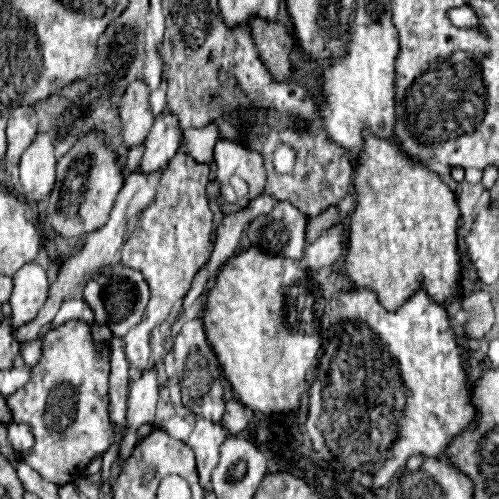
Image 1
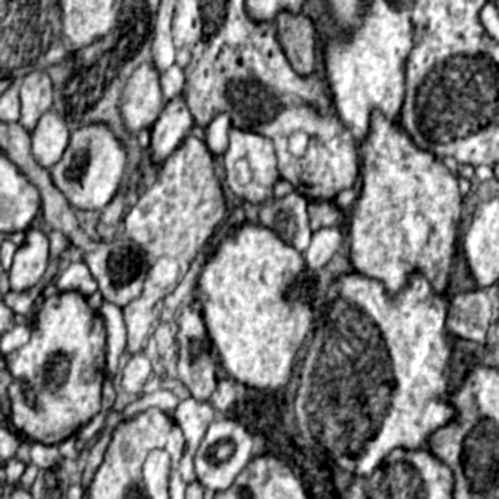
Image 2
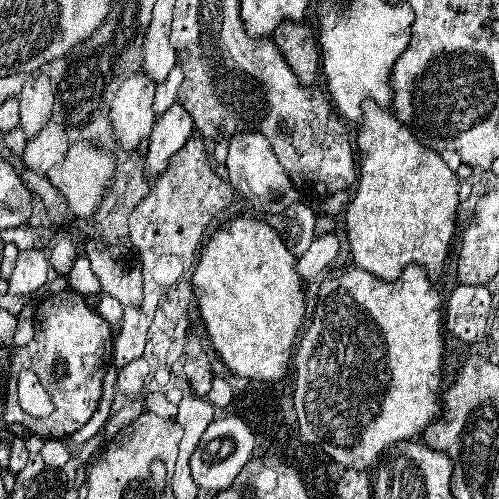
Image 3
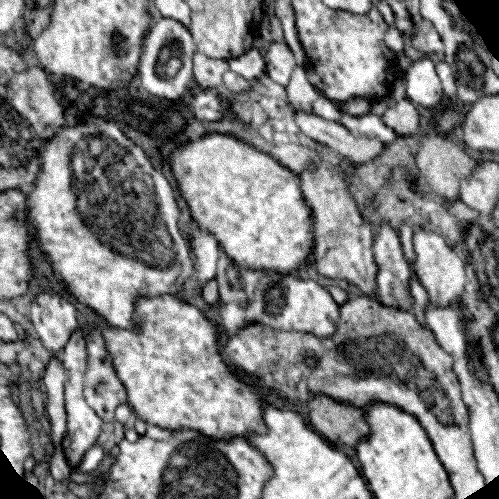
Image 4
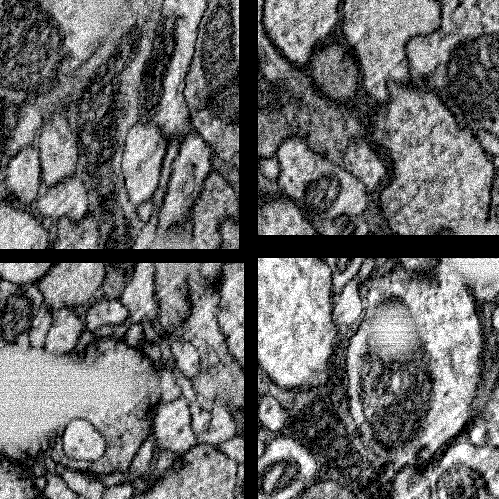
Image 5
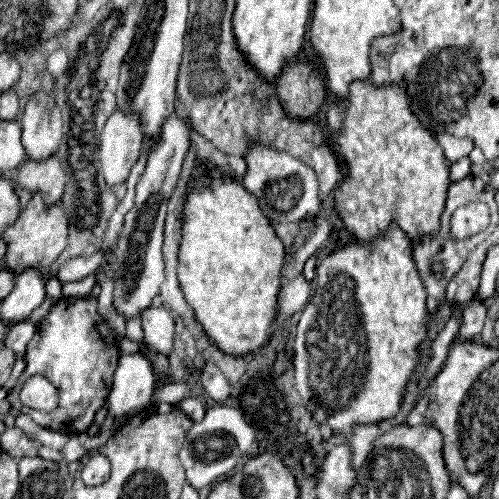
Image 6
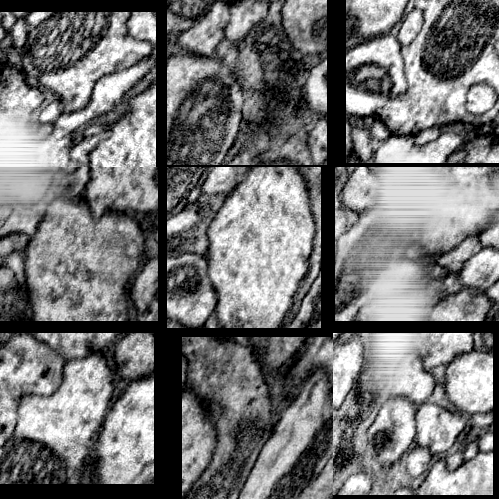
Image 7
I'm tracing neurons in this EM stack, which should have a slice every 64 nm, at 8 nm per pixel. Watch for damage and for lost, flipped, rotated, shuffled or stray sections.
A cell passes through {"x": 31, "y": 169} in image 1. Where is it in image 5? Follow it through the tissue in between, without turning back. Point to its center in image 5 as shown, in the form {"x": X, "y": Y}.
{"x": 70, "y": 200}

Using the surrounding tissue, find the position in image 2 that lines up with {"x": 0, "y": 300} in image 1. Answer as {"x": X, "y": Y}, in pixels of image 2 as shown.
{"x": 1, "y": 261}

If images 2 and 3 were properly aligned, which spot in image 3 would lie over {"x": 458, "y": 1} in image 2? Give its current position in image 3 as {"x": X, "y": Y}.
{"x": 458, "y": 1}

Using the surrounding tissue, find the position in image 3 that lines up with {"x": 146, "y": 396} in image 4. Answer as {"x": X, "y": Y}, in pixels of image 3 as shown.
{"x": 438, "y": 193}

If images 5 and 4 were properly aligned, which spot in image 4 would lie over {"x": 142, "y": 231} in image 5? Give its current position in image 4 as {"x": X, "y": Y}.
{"x": 396, "y": 196}

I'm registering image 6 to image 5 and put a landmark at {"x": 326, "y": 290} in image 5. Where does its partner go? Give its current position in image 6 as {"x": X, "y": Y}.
{"x": 278, "y": 266}

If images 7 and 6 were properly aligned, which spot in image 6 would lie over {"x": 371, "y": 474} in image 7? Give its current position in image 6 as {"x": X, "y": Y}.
{"x": 48, "y": 82}

